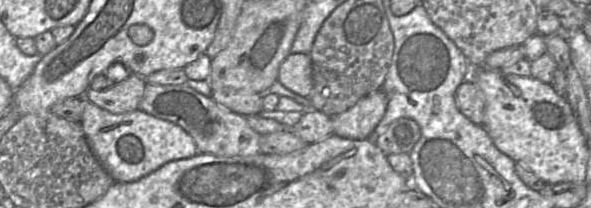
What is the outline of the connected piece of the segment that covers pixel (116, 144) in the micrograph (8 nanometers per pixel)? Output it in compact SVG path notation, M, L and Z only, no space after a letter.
M88 101L81 124L93 154L115 182L136 181L170 161L199 153L194 139L182 127L138 109L113 114Z

